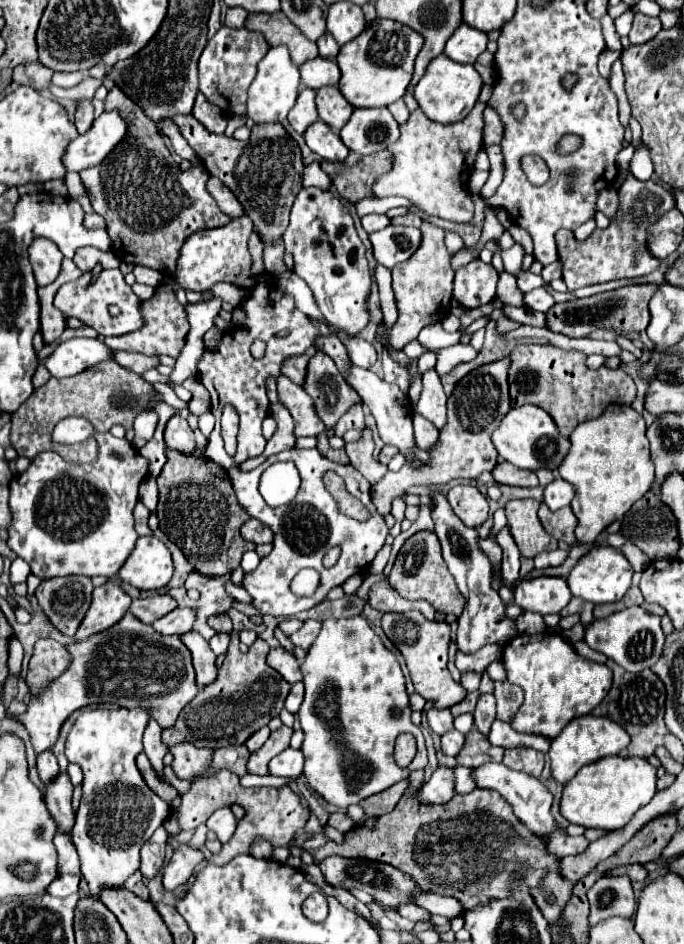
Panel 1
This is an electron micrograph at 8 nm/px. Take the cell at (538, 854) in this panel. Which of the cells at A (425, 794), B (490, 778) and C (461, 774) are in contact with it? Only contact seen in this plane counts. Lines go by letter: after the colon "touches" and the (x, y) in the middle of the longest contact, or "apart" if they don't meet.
A: touches (431, 804)
B: touches (522, 820)
C: touches (465, 793)

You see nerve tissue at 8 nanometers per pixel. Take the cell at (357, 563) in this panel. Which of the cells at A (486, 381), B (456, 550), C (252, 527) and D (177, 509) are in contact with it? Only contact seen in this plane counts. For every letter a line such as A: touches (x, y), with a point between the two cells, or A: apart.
A: touches (373, 503)
B: apart
C: touches (265, 525)
D: touches (236, 495)

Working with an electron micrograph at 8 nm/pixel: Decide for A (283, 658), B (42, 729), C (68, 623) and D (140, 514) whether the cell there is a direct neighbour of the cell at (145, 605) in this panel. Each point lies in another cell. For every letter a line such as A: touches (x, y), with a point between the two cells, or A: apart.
A: apart
B: touches (138, 619)
C: apart
D: apart

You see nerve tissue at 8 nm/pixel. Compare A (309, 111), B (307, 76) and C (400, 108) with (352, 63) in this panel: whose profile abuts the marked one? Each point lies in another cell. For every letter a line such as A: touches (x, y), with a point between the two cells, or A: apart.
A: apart
B: touches (339, 71)
C: touches (394, 101)

